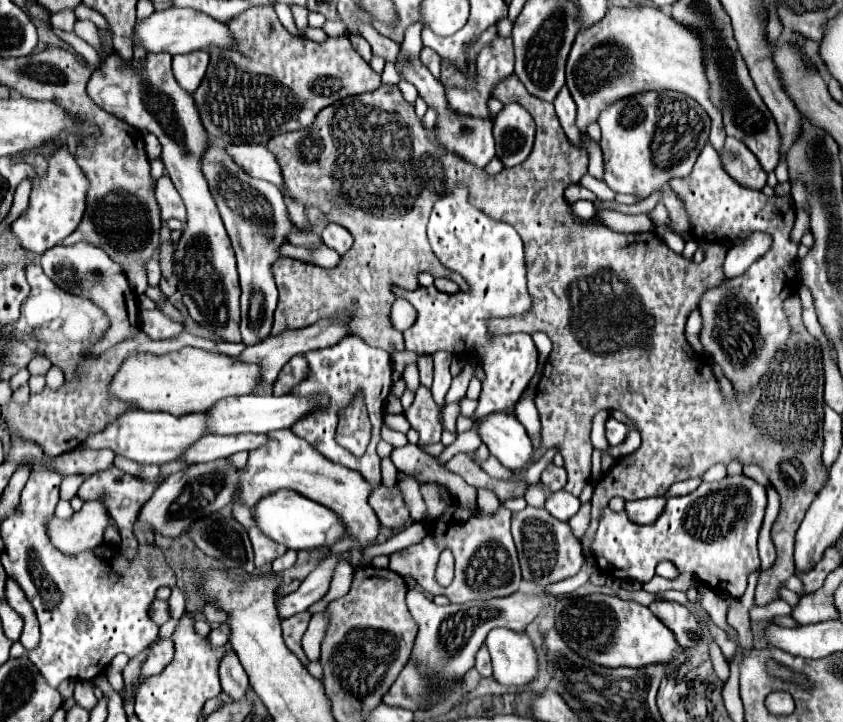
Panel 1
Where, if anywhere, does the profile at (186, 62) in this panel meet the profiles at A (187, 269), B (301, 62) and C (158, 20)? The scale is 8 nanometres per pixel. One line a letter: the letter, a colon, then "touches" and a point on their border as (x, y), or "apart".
A: touches (176, 79)
B: touches (205, 72)
C: touches (191, 51)

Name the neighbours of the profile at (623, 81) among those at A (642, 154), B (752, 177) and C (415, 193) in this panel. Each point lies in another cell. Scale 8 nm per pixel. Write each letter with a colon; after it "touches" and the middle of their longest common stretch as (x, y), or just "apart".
A: touches (661, 91)
B: touches (723, 145)
C: touches (587, 156)

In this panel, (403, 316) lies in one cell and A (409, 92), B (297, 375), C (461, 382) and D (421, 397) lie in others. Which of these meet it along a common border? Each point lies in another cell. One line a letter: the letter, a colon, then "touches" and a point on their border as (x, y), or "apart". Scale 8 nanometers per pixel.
A: apart
B: apart
C: apart
D: apart

